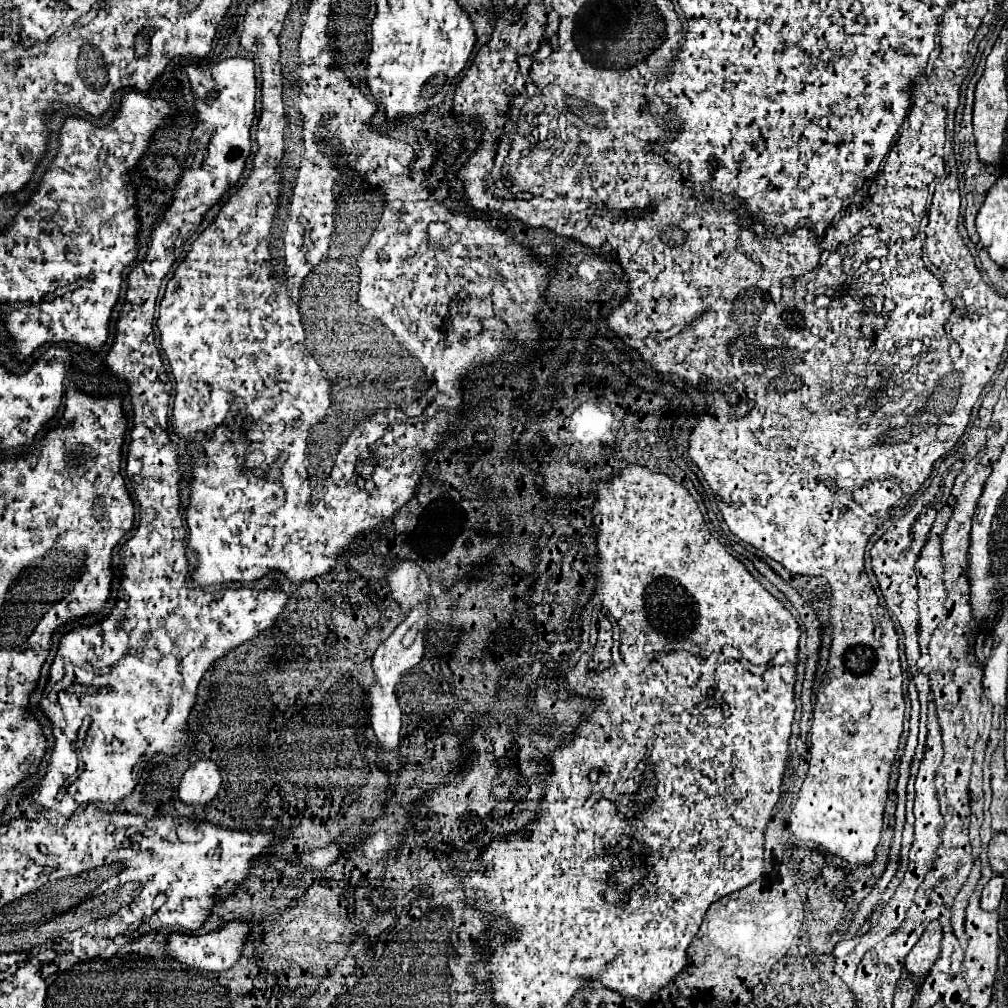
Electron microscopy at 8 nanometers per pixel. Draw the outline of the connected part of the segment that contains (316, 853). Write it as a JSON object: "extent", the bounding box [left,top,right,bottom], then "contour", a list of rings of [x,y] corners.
{"extent":[301,843,343,869],"contour":[[[331,843],[327,845],[327,849],[313,849],[311,853],[305,853],[301,857],[301,861],[313,869],[325,869],[329,867],[331,863],[335,863],[339,857],[343,857],[343,851],[339,845]]]}

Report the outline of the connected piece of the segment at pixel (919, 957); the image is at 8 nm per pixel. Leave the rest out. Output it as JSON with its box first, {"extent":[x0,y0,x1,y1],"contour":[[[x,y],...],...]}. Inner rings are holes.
{"extent":[905,921,943,987],"contour":[[[931,921],[929,927],[925,929],[925,933],[921,935],[919,943],[907,955],[905,969],[907,969],[907,973],[909,973],[915,987],[919,987],[919,983],[929,975],[933,963],[939,959],[941,939],[943,939],[943,933],[941,933],[939,921]]]}

